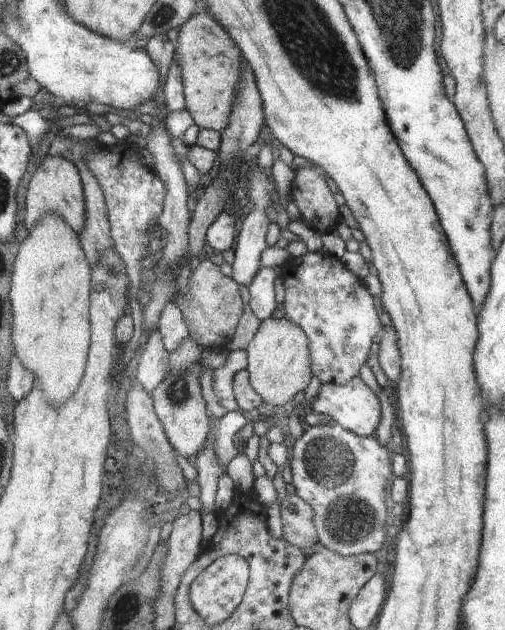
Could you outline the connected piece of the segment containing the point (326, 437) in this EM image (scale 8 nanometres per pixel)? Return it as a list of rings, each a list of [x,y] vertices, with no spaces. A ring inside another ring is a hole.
[[[327,418],[321,424],[308,426],[303,434],[294,442],[289,451],[291,459],[292,484],[299,495],[311,508],[314,515],[312,521],[318,538],[318,546],[329,548],[343,555],[373,555],[385,544],[385,522],[387,522],[387,482],[391,480],[391,454],[387,446],[382,444],[377,435],[362,437],[345,430],[336,420]]]

